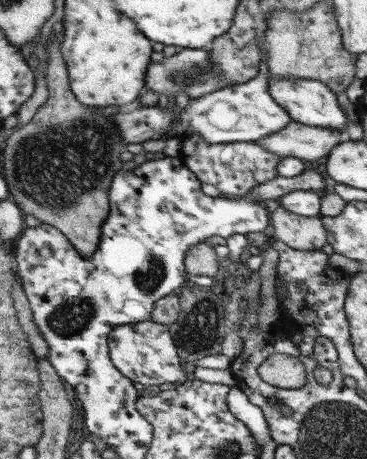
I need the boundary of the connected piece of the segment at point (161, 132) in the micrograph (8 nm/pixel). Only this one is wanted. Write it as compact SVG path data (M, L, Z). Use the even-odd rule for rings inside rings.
M266 58L266 60L262 62L260 74L258 74L256 78L253 78L251 82L244 85L232 85L231 87L223 88L223 90L198 97L180 112L176 112L176 110L172 108L172 104L170 105L170 109L166 109L164 106L158 104L146 106L146 108L134 108L133 106L122 109L120 113L114 115L114 122L118 124L118 128L120 128L122 138L124 138L126 144L142 144L143 142L148 142L148 140L168 140L170 134L172 134L172 137L180 140L200 134L200 136L206 138L206 142L210 142L210 144L261 141L262 138L270 136L270 134L279 133L280 130L286 129L286 126L292 124L292 121L294 121L294 116L292 116L289 110L286 110L271 93L270 76L272 75L268 63L269 59Z

